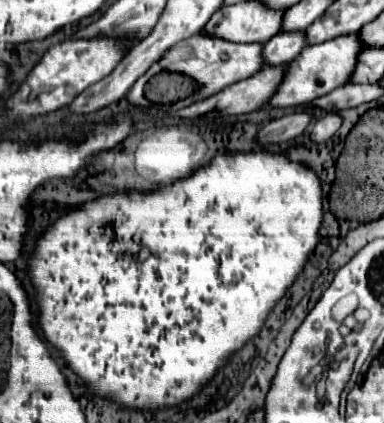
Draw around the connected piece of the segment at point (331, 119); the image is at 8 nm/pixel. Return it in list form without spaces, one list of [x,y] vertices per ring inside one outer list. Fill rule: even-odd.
[[[326,113],[326,115],[322,115],[320,119],[314,121],[310,139],[312,139],[314,143],[324,143],[324,141],[328,141],[328,139],[338,131],[340,123],[342,123],[342,119],[340,119],[340,115],[336,115],[336,113]]]

